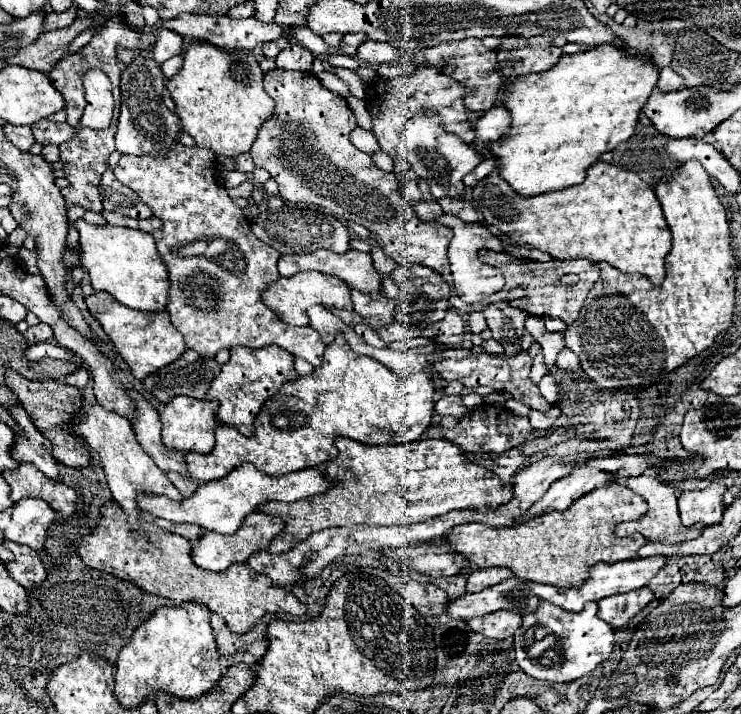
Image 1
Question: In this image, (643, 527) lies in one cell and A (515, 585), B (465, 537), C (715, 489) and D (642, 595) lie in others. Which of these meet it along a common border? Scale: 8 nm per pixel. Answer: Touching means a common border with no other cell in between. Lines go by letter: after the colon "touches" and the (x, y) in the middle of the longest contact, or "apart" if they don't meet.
A: apart
B: touches (634, 519)
C: touches (680, 517)
D: apart

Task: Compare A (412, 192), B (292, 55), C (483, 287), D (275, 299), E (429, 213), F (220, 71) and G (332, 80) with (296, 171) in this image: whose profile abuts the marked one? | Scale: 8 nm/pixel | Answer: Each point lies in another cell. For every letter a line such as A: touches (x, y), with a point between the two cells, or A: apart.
A: touches (403, 196)
B: touches (292, 70)
C: touches (449, 242)
D: apart
E: touches (418, 217)
F: touches (269, 95)
G: touches (329, 88)

